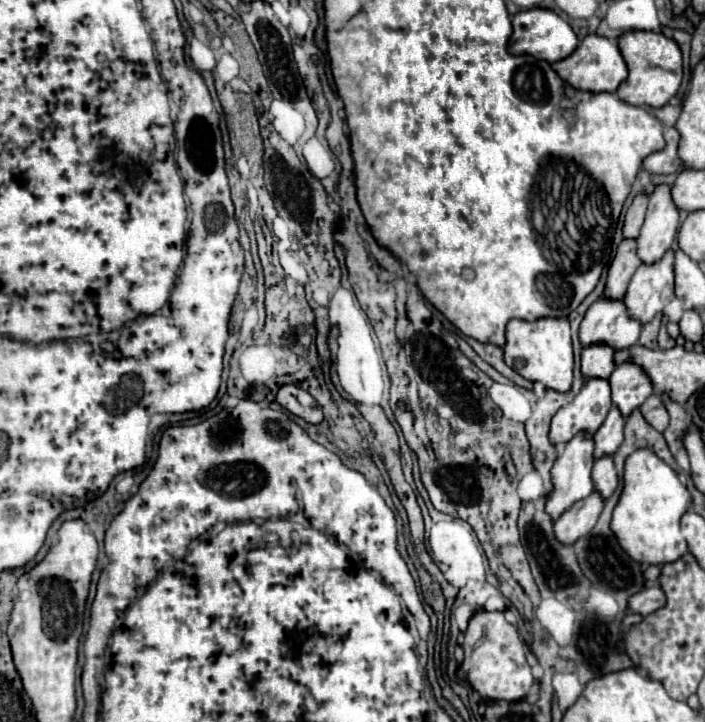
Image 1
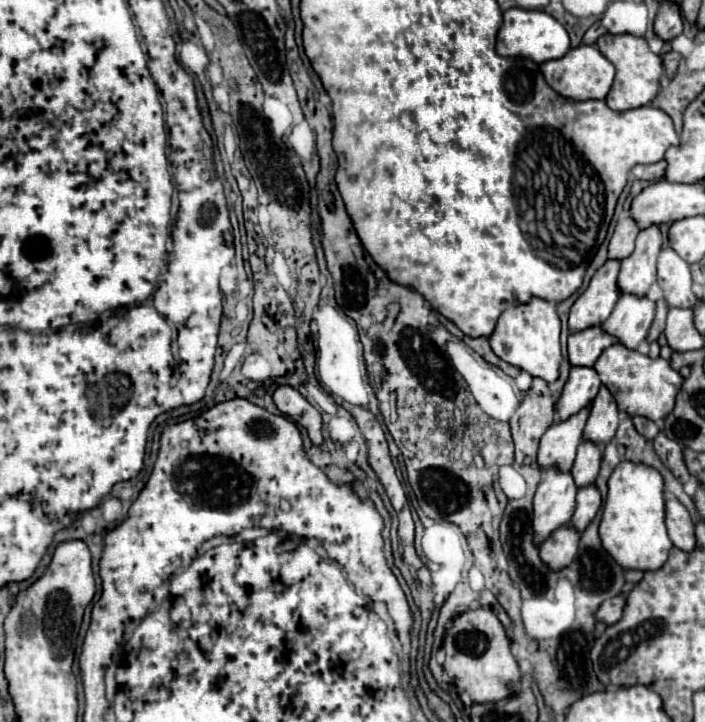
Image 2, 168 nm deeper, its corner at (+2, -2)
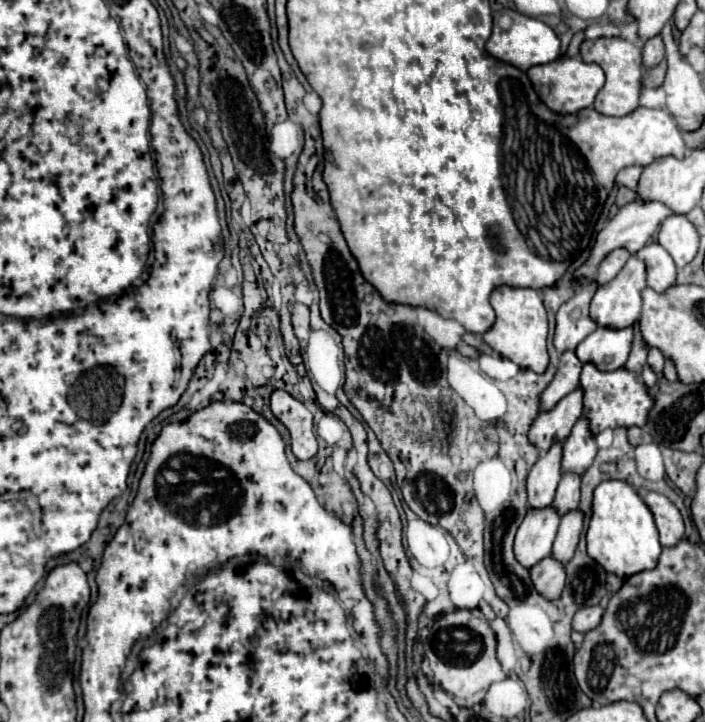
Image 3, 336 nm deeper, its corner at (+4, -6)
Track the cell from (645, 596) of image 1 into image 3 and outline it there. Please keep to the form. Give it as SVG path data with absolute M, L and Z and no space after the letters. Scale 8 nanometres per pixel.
M590 606L590 608L582 608L574 614L574 620L572 620L572 630L576 632L582 632L586 634L588 630L596 628L600 624L600 618L602 618L602 608L600 606Z

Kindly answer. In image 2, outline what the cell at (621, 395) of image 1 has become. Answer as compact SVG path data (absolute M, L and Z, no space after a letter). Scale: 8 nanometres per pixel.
M602 386L598 396L592 402L592 412L590 412L590 422L586 422L586 438L592 442L610 442L618 430L618 404L612 396L612 392Z

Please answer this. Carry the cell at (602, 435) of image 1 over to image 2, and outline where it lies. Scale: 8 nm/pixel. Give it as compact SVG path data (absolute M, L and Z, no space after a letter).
M584 440L582 446L578 446L578 454L576 454L576 462L572 466L574 470L574 478L578 478L578 486L588 486L590 482L596 480L598 472L600 472L600 462L604 456L604 446Z

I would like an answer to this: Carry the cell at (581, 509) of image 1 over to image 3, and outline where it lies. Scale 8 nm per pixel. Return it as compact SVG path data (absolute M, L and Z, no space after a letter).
M552 556L538 562L530 570L530 578L532 578L534 590L546 600L556 600L562 596L566 572L564 572L564 566L560 566L560 562L556 562Z

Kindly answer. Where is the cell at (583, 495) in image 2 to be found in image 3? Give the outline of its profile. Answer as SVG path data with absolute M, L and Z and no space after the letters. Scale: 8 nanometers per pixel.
M572 510L560 520L560 528L552 546L552 558L556 558L562 566L568 564L568 560L572 558L578 546L578 538L584 526L582 520L584 520L584 514L580 514L580 510Z

